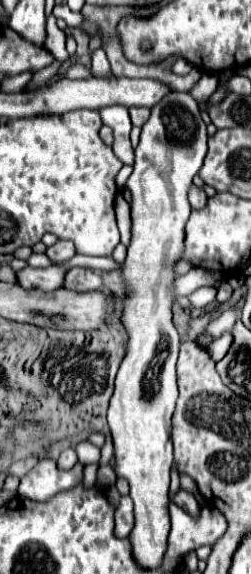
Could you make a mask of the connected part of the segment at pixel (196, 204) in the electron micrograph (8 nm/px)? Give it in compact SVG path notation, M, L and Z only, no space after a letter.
M192 186L192 188L190 188L190 192L188 192L188 200L190 200L190 206L192 206L192 208L200 210L200 208L204 208L204 204L206 204L208 196L204 194L204 190L202 190L202 188Z

